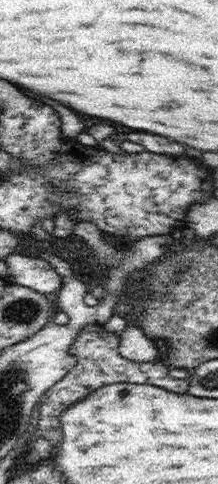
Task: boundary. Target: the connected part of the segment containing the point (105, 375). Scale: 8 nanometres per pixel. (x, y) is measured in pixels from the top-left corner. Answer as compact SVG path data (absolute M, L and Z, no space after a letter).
M88 324L85 329L79 331L79 336L71 345L70 353L76 358L76 365L57 383L40 398L39 421L33 433L25 433L18 441L16 446L21 446L27 440L27 446L30 446L43 437L51 444L53 448L59 448L61 444L61 430L59 430L59 416L69 408L71 404L83 400L88 394L102 386L120 382L130 382L133 384L144 384L158 386L177 394L187 393L190 379L173 379L169 376L170 367L166 367L160 362L133 362L121 356L119 352L119 335L107 332L104 325Z

